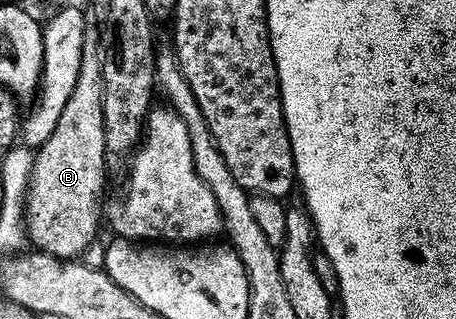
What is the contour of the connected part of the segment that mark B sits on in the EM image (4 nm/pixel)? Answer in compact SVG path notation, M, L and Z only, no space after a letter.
M88 36L82 52L81 71L78 72L77 84L70 93L54 132L39 149L32 160L32 173L28 176L28 192L24 196L24 213L22 225L25 235L41 253L67 258L79 257L93 240L96 234L96 193L104 186L104 89L100 75L102 51L99 41Z

